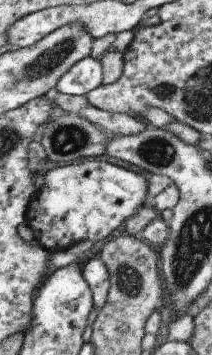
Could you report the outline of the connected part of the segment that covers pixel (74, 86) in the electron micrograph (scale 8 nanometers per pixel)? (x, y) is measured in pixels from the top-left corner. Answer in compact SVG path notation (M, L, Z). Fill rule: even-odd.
M91 56L78 61L57 82L57 91L69 95L84 95L102 85L102 65Z

